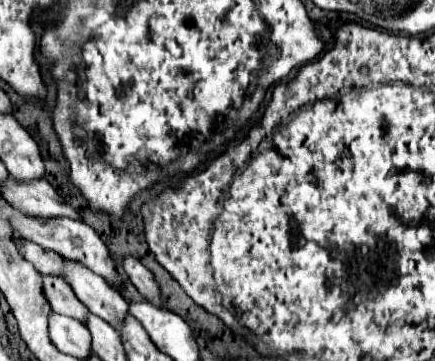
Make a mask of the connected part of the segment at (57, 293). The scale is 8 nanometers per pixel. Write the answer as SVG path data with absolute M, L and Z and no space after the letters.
M43 276L43 288L47 290L47 300L51 302L53 312L75 318L81 324L87 322L89 310L79 302L79 298L75 298L75 292L67 286L67 282L63 282L63 278Z

